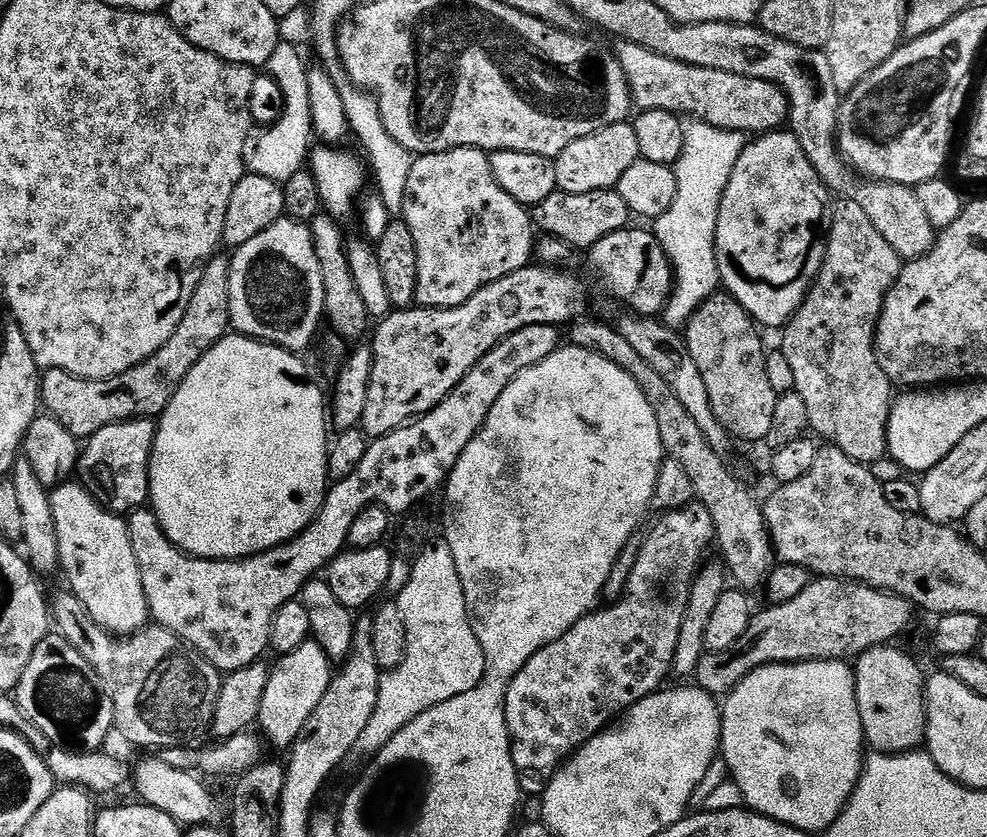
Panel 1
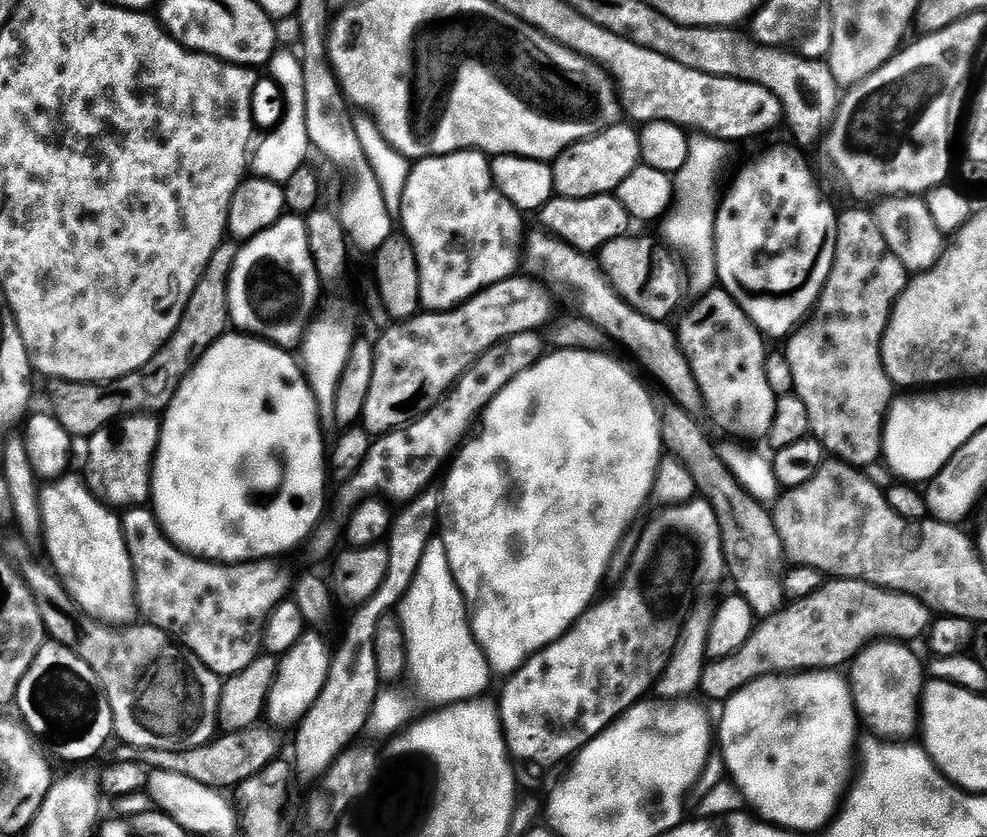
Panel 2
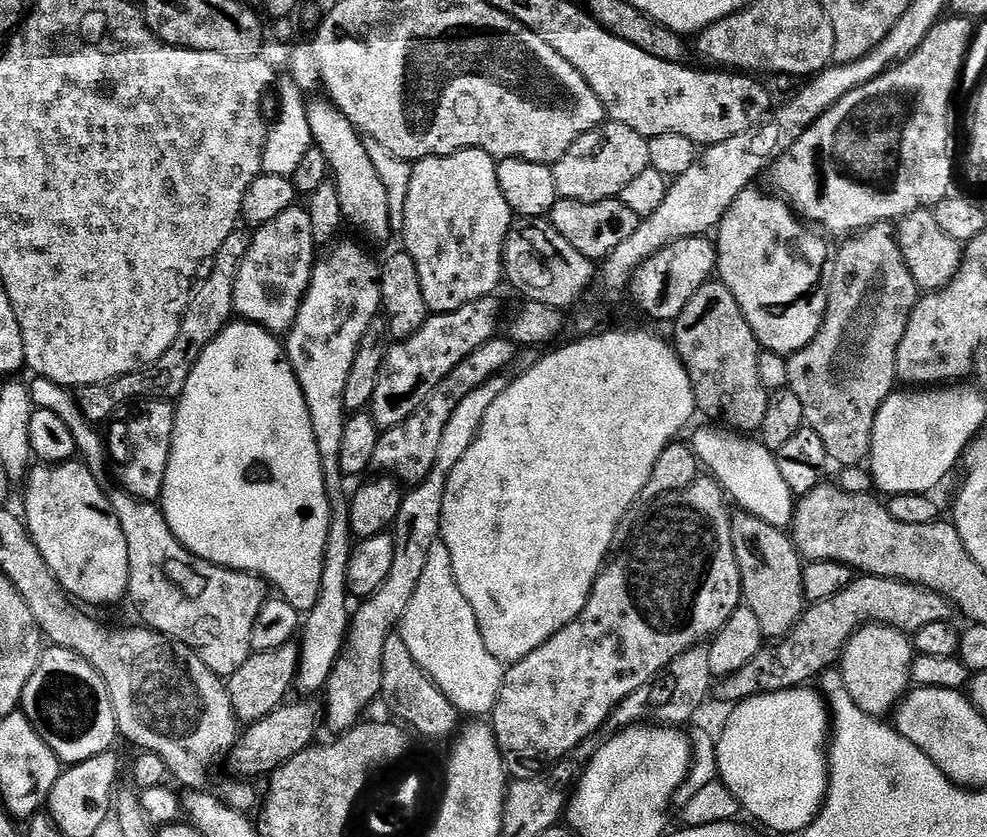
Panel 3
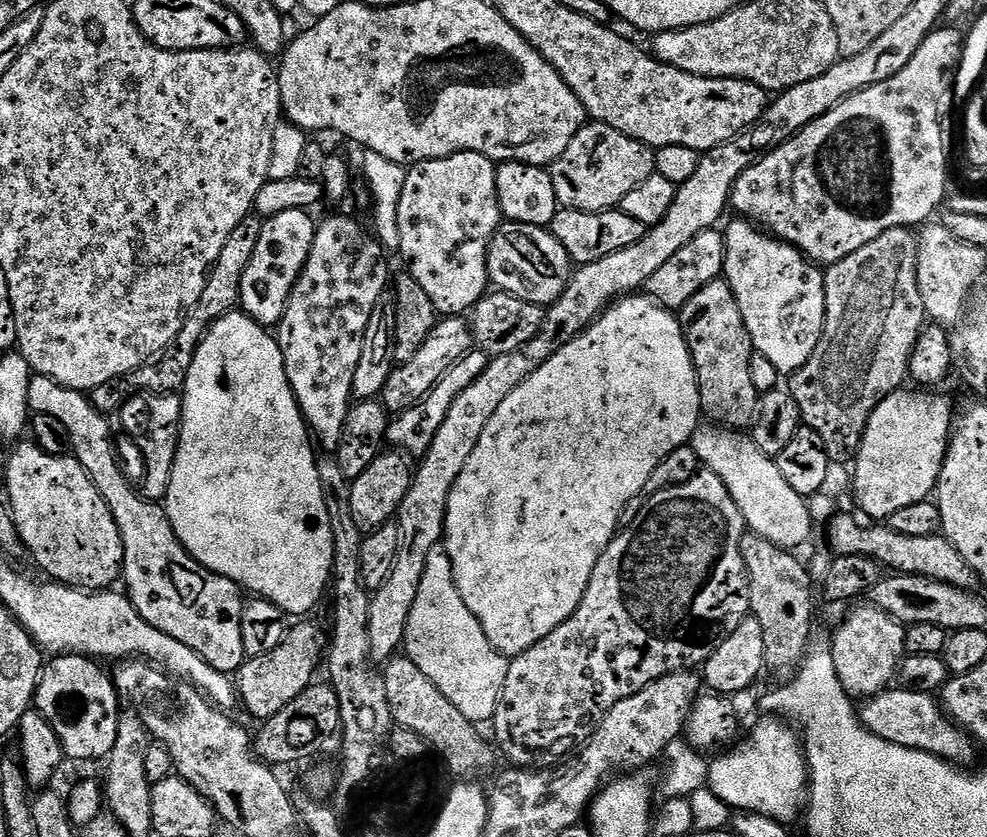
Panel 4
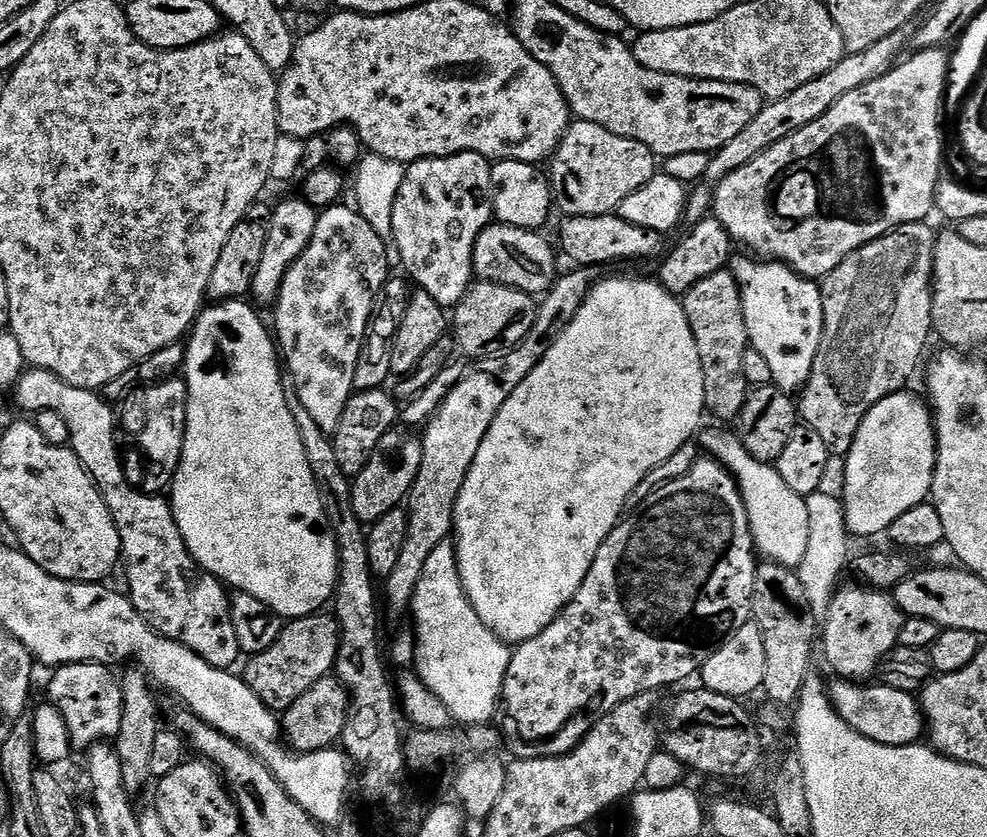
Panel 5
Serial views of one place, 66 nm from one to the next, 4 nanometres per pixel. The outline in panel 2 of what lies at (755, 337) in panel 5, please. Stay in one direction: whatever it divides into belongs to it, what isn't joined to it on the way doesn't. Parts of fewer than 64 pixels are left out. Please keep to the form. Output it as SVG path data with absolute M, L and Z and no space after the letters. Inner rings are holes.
M778 148L770 151L764 158L758 159L752 166L746 167L740 174L740 177L732 184L732 189L724 196L724 201L715 209L716 211L716 274L719 287L731 294L742 306L742 310L754 322L754 326L759 332L764 333L765 337L783 341L792 336L798 328L801 327L811 317L816 304L820 301L820 292L824 289L826 278L830 278L832 269L831 255L825 254L824 247L829 247L830 237L835 233L838 227L838 214L835 213L820 197L820 194L814 182L810 179L810 174L806 171L804 156L796 148Z

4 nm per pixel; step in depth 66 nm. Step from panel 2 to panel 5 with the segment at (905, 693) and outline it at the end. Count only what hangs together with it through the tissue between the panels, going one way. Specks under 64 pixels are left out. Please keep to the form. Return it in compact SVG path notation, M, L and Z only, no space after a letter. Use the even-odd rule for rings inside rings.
M867 586L841 587L829 606L824 628L824 660L841 681L864 682L877 675L882 661L900 643L902 614L887 591Z

